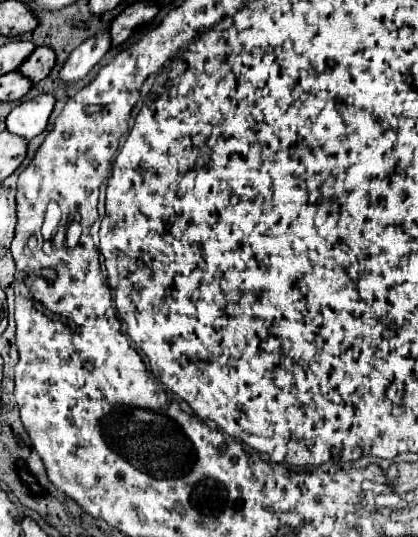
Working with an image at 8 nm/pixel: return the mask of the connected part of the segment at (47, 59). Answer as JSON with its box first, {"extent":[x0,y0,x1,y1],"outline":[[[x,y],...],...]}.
{"extent":[17,48,55,82],"outline":[[[35,48],[31,56],[17,68],[17,72],[21,72],[31,82],[39,82],[49,74],[53,64],[55,64],[55,52],[51,48]]]}

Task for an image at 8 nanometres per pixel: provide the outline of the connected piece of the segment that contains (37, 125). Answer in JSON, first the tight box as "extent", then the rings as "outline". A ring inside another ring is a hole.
{"extent":[5,94,55,140],"outline":[[[41,94],[41,96],[37,96],[37,100],[21,102],[19,106],[15,106],[11,110],[11,114],[5,120],[7,132],[11,132],[19,138],[25,138],[25,140],[39,136],[47,126],[53,106],[55,106],[53,94]]]}

